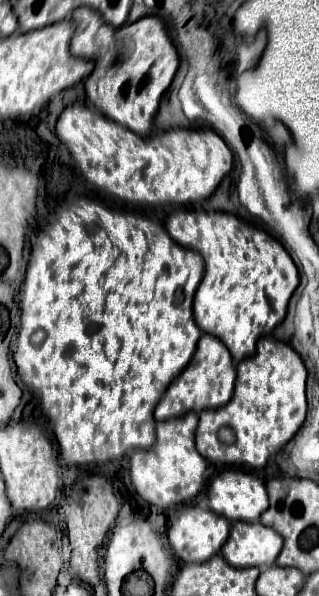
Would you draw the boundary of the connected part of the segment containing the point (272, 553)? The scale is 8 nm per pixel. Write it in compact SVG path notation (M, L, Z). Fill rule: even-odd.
M234 522L222 556L234 568L268 568L282 550L282 536L260 522Z

